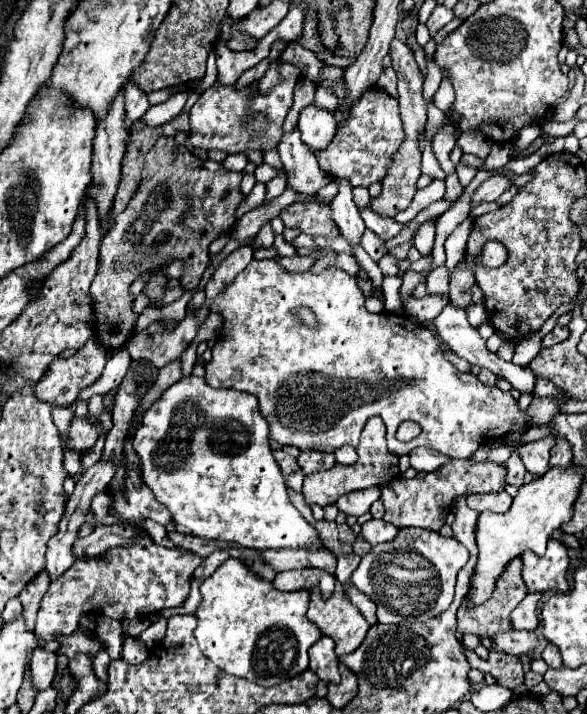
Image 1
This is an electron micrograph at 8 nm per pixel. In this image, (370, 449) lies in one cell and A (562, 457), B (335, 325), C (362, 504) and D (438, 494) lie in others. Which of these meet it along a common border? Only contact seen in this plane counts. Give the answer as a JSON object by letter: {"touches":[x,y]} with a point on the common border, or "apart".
{"A":"apart","B":{"touches":[385,434]},"C":{"touches":[354,490]},"D":{"touches":[389,481]}}

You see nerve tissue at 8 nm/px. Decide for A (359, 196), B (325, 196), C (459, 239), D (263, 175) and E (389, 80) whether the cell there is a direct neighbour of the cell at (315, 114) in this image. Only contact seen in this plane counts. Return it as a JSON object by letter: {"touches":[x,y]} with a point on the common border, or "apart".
{"A":"apart","B":"apart","C":"apart","D":"apart","E":"apart"}

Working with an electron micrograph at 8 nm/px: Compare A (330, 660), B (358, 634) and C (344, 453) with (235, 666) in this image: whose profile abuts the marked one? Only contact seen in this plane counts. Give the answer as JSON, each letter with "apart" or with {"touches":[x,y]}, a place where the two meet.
{"A":{"touches":[308,650]},"B":{"touches":[310,619]},"C":"apart"}

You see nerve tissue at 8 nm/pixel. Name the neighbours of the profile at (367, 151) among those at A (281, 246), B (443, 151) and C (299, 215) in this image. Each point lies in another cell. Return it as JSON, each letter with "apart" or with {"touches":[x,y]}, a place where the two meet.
{"A":"apart","B":"apart","C":"apart"}

